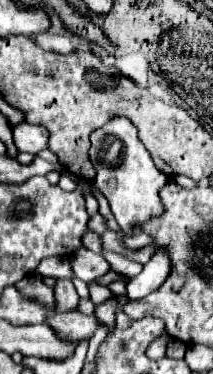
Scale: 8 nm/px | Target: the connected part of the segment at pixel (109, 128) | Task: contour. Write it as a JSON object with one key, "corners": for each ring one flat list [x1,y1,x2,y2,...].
{"corners":[[113,118,105,126,97,128,91,134,89,154,91,154,91,162,95,164,95,170,97,170,95,184,99,186,103,196,109,200,111,212,113,212,119,228,123,230,123,234,135,236,135,234,143,232,143,224,147,220,163,214,163,202,159,200,159,192,161,192,163,184,167,184,167,176,163,172,159,172,159,168,155,168,155,162,151,160,151,154,147,152,147,148,143,148,143,142,137,136,137,128,127,118]]}

